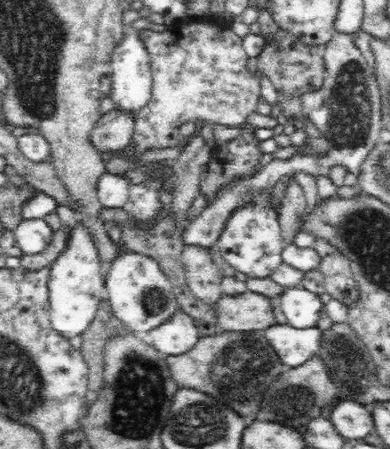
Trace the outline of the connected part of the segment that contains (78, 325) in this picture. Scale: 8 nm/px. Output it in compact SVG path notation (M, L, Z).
M79 226L71 236L67 251L63 251L51 266L49 276L50 325L64 339L77 338L90 326L100 304L108 300L108 290L103 266L99 262L97 250Z

